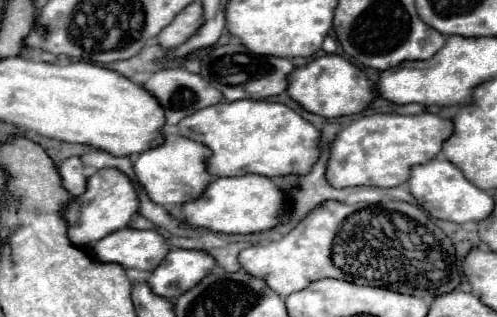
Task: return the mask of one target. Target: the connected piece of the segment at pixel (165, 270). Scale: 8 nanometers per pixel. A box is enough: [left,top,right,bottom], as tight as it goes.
[147,248,215,300]

